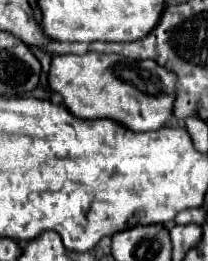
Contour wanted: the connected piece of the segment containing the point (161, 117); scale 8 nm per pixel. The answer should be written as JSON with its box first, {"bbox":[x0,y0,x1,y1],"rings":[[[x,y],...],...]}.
{"bbox":[49,52,173,130],"rings":[[[85,52],[83,56],[57,54],[51,60],[49,88],[63,96],[63,106],[77,118],[113,118],[131,130],[159,130],[173,118],[173,74],[169,74],[169,70],[157,66],[157,62],[151,60],[133,60],[119,54],[101,52]]]}

